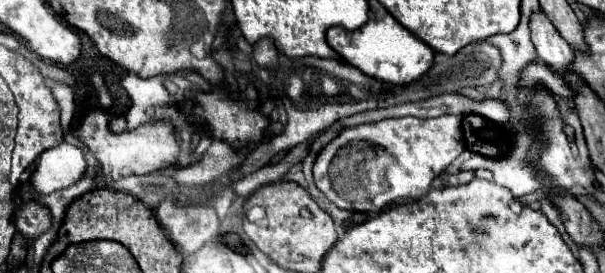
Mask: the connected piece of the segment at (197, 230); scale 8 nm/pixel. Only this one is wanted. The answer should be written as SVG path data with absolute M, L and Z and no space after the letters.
M166 199L158 205L154 215L166 237L182 255L198 251L202 245L216 239L220 231L220 221L212 207L178 209Z

